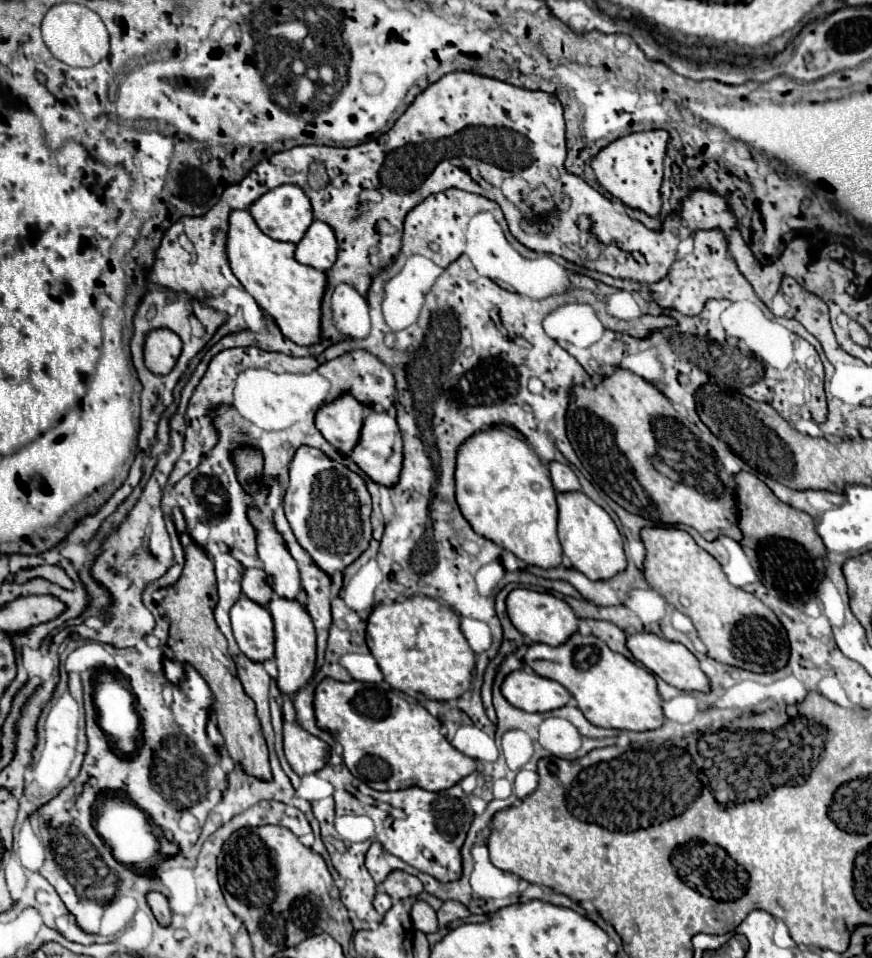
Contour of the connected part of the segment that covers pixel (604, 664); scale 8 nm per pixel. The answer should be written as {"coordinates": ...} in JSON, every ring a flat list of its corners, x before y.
{"coordinates":[[574,633,566,643,558,647,532,643,528,645,524,663,532,667,534,673,564,685,576,699,578,709,584,713,584,717,598,727,648,731,658,729,664,723,654,675,650,675,644,667,632,663,628,657,614,653,604,641,594,635,584,637,580,633]]}

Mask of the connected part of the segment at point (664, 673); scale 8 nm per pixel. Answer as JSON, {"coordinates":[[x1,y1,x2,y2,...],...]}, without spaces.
{"coordinates":[[634,633,634,635,628,635,626,645,628,645,630,653,634,655,634,659,638,659,648,671,658,675,666,683,674,685,676,689,684,689,684,691,708,691,710,689,708,677,700,669,698,659,684,645,674,643,674,641,666,641,666,639,662,639,662,637,654,635,654,633]]}

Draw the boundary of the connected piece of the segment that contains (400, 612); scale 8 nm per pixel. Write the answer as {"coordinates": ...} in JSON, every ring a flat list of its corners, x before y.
{"coordinates":[[416,595,402,603,378,603,368,617,366,645,384,673,384,681,414,699,452,701,470,687,474,651,460,631,458,613,432,597]]}

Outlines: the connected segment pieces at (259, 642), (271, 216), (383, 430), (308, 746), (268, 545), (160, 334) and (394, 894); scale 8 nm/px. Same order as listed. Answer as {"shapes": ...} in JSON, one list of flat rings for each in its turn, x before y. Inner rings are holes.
{"shapes":[[[244,593,230,609,234,639,240,651,252,661,266,661,274,657,274,629,268,609]],[[280,185,276,189,270,189,260,199,256,199,248,211,256,221,256,225,260,227,260,231,278,241,298,243,304,237,310,223,314,221,310,199,304,195,304,191,298,185]],[[370,409,370,413,364,419,362,431,360,431,360,441,354,445,350,457,372,481,388,485,388,487,394,485,402,469,402,437,400,437,396,419,392,419,386,411]],[[284,723,284,753,294,773,308,775,320,771,328,761,328,745,304,731,300,725]],[[248,509,248,521,256,531,258,557,264,563,268,583,280,597,294,599,300,593,300,573,294,557,288,553,284,537,278,533,272,519,264,519,260,509]],[[152,329,144,343,144,363,156,375,166,375,172,371,178,355,182,351,182,341,170,329]],[[398,869,392,871,384,879,382,887,392,897,392,901,400,901,400,899,406,899,406,897,416,897,424,889,418,877,406,873,406,871,398,871]]]}

